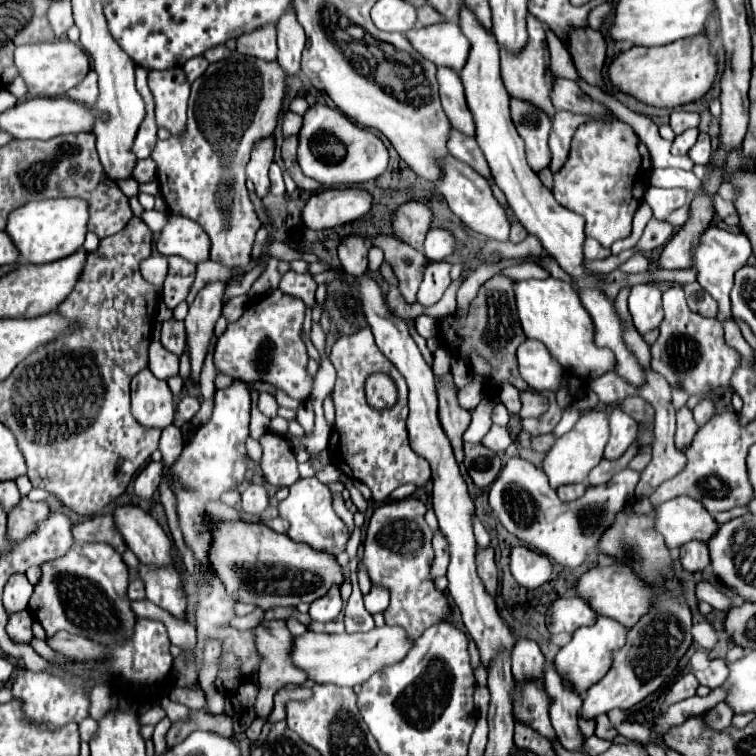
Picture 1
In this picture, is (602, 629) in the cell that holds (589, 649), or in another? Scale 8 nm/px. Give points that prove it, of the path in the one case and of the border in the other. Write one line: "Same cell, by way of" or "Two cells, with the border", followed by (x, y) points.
Same cell, by way of (594, 639)

